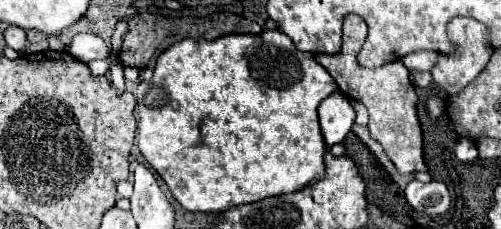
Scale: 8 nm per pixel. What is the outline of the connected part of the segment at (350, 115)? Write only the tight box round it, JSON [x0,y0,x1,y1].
[319,92,355,146]

